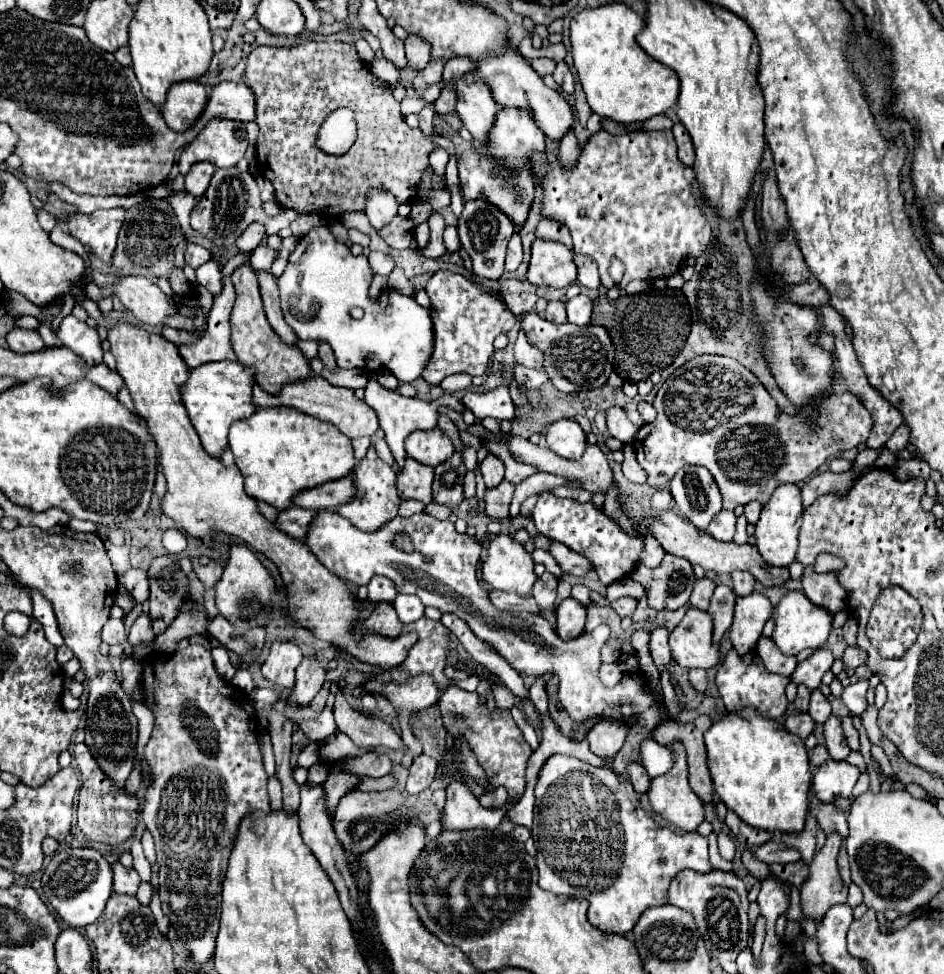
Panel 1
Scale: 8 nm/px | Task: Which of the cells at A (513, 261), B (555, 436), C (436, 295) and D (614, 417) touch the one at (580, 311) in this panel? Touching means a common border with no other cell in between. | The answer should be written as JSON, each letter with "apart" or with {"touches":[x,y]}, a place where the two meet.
{"A":"apart","B":"apart","C":"apart","D":"apart"}

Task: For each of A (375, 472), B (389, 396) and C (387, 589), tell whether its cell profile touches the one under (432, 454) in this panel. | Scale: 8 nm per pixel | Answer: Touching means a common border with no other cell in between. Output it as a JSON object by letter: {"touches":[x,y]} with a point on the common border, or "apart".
{"A":"apart","B":{"touches":[412,433]},"C":"apart"}

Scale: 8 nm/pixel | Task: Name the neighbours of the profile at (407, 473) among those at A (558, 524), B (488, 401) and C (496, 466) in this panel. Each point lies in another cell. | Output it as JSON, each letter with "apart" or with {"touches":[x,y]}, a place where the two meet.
{"A":"apart","B":"apart","C":"apart"}

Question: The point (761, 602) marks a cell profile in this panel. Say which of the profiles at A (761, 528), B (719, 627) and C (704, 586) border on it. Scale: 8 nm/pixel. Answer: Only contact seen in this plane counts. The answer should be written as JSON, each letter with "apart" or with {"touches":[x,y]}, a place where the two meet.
{"A":"apart","B":{"touches":[733,613]},"C":"apart"}

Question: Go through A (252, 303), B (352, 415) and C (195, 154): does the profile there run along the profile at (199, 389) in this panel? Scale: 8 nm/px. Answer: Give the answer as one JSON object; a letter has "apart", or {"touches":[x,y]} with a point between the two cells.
{"A":{"touches":[246,369]},"B":{"touches":[251,396]},"C":"apart"}

